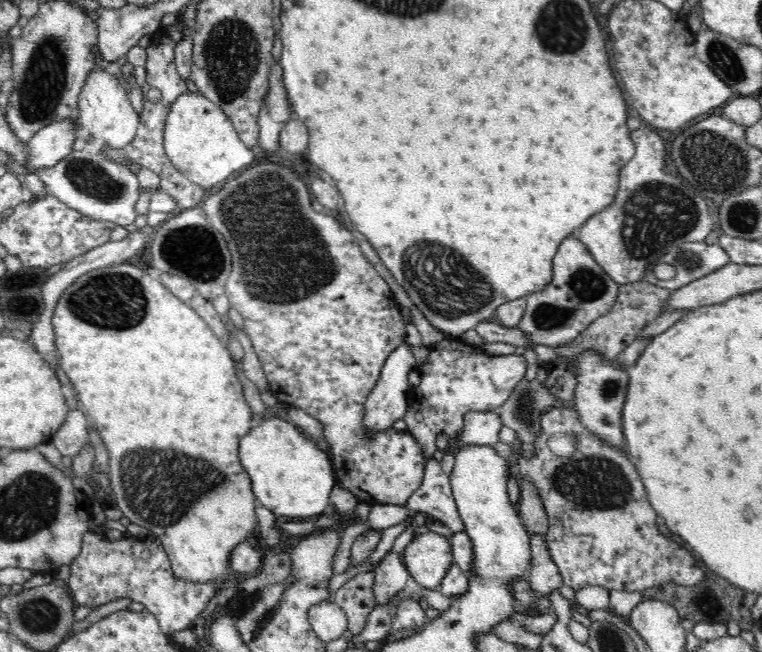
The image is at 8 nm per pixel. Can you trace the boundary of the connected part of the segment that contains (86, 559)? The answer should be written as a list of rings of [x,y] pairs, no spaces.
[[[102,530],[86,532],[82,536],[80,554],[70,562],[70,570],[67,589],[76,606],[95,609],[117,598],[130,598],[156,616],[162,631],[169,634],[192,629],[216,592],[214,582],[194,582],[174,577],[162,543],[150,534],[145,539],[137,539],[127,533],[123,534],[123,539],[111,541]]]

